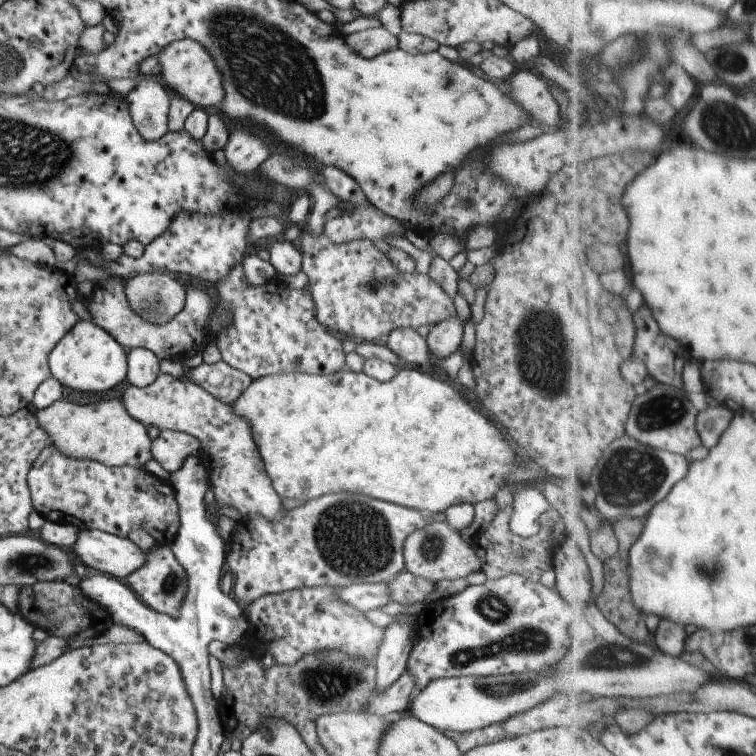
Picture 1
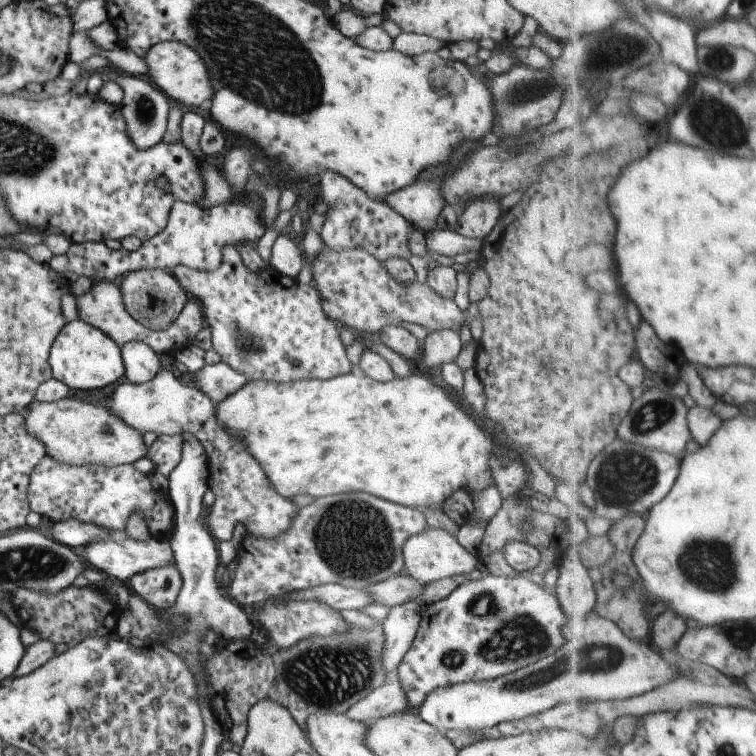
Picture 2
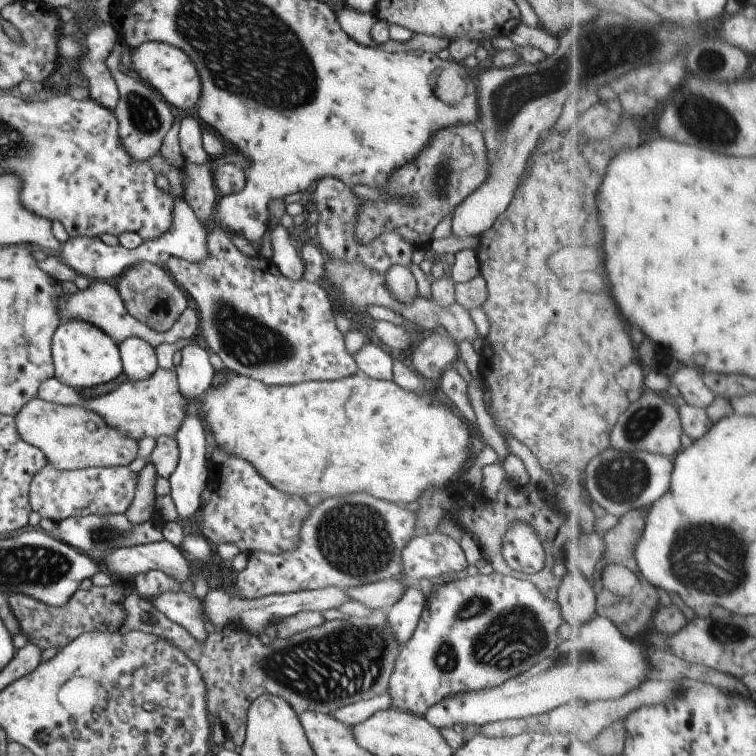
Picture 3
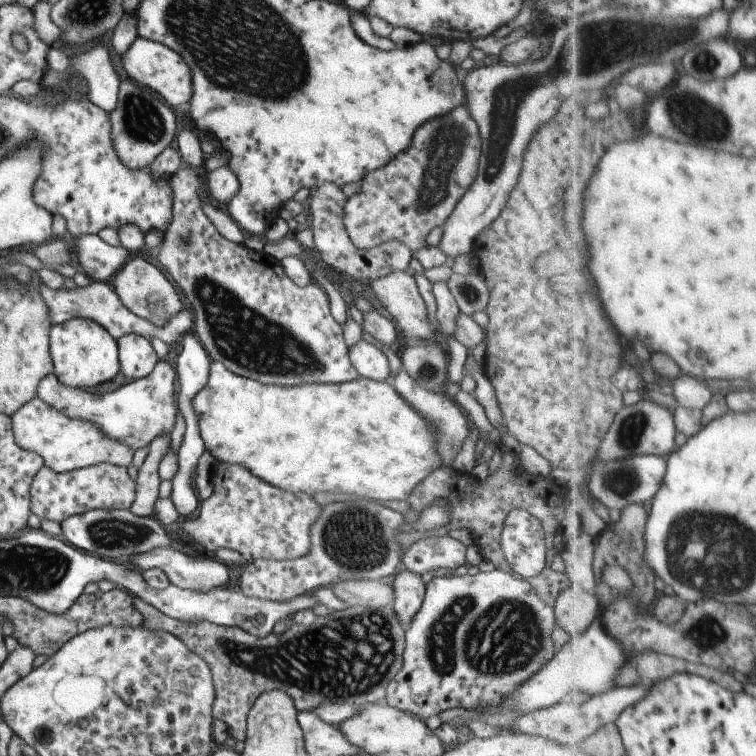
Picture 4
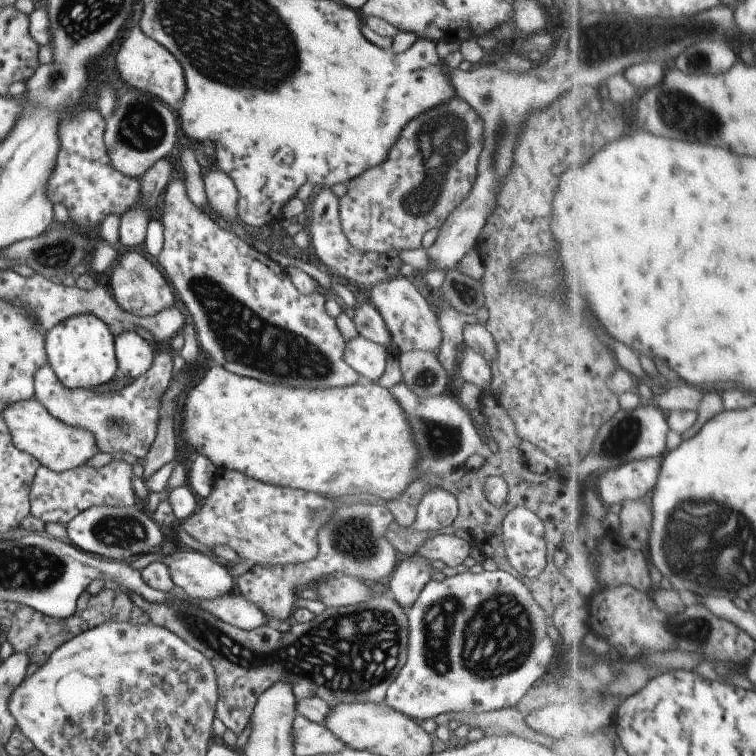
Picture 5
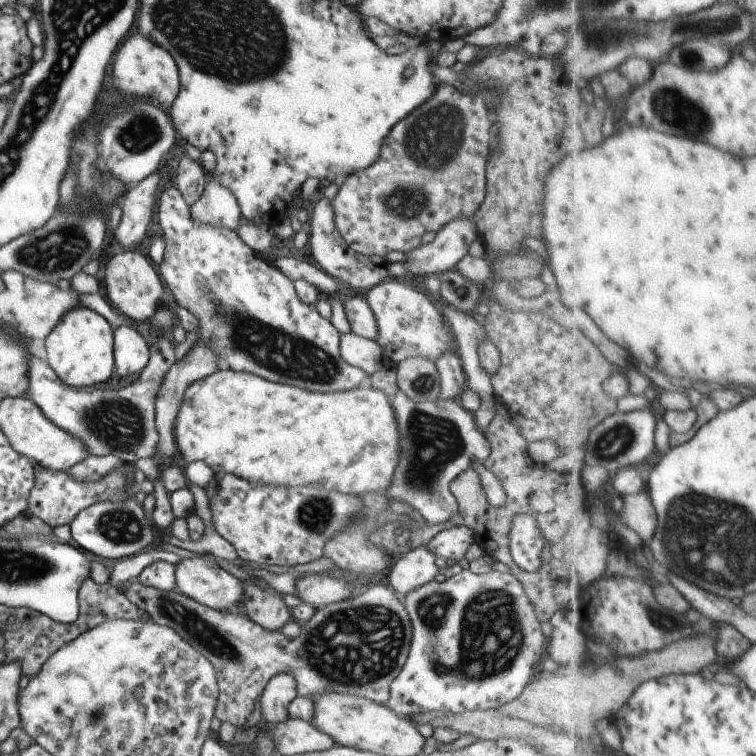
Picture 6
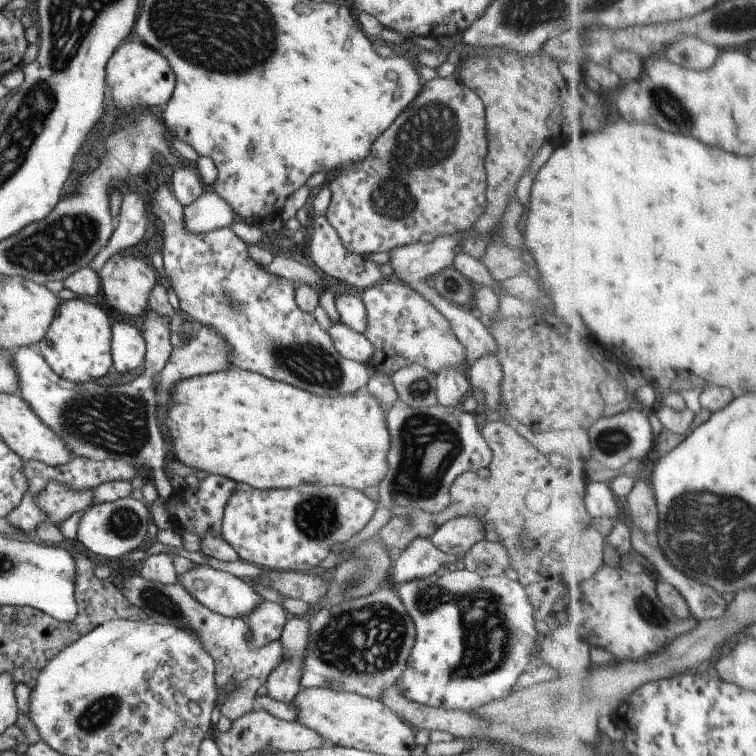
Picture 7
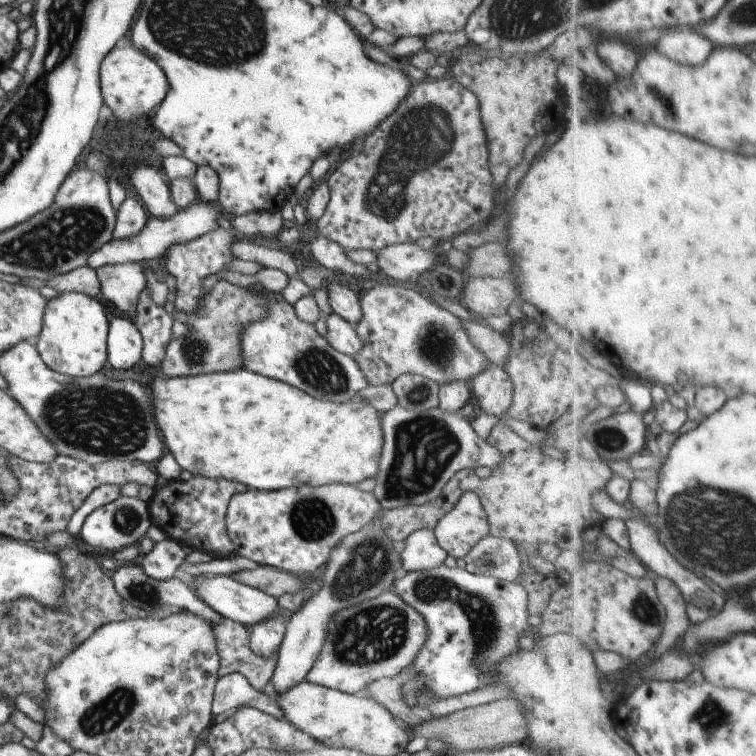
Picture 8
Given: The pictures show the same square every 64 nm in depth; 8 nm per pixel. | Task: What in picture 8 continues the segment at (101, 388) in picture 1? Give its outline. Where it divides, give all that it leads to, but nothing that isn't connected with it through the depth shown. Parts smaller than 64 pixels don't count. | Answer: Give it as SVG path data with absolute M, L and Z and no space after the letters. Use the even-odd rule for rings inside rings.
M63 291L44 304L41 330L33 341L41 360L55 372L81 378L99 373L106 361L108 321L103 306L90 296Z

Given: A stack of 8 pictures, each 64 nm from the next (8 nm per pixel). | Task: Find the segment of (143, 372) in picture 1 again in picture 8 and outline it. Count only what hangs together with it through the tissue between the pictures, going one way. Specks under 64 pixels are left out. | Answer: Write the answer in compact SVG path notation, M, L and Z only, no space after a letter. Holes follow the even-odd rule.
M112 317L106 334L106 360L117 370L129 370L142 358L142 336L125 318Z

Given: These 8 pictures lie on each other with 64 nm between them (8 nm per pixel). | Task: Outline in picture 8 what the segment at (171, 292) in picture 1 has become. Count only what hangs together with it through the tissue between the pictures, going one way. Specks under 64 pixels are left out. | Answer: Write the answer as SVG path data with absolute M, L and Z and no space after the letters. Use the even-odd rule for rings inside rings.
M119 263L96 268L100 295L117 310L129 313L134 309L139 293L147 285L140 263Z

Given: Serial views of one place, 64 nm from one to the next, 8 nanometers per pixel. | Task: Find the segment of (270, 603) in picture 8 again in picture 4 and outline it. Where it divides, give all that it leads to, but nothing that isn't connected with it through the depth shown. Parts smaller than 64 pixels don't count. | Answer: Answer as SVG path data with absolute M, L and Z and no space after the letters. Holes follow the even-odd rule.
M157 547L146 553L139 553L137 558L135 555L131 558L131 566L136 571L158 568L167 575L171 584L196 593L206 593L223 586L229 578L224 564L167 547Z

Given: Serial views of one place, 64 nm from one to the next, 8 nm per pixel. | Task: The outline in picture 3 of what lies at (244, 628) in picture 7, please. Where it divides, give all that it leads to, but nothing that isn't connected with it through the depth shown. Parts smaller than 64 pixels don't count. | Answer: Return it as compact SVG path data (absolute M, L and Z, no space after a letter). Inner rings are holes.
M129 591L124 600L126 617L119 632L141 631L168 640L180 648L199 668L206 682L206 709L212 721L219 722L224 728L225 738L229 738L240 746L244 739L245 712L249 705L261 695L277 695L294 710L296 716L303 711L315 711L330 715L333 710L349 703L366 701L374 696L383 694L388 688L388 680L392 675L394 664L400 646L394 637L386 619L386 610L371 609L363 617L350 616L344 620L323 621L316 627L296 632L288 639L275 637L267 645L263 645L257 638L243 629L225 625L214 628L206 634L205 640L200 642L189 635L183 627L168 619L159 612L147 598Z

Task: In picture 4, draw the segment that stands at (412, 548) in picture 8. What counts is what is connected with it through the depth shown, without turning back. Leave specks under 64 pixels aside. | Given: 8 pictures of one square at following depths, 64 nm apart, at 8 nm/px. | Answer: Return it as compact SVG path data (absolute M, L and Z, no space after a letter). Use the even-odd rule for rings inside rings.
M400 569L390 579L392 587L393 607L400 623L407 626L417 609L421 606L424 595L424 584L420 574Z

